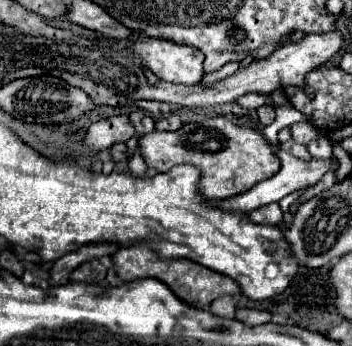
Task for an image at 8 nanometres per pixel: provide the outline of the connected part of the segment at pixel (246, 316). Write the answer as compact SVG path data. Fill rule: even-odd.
M241 308L237 310L237 320L245 322L247 326L257 326L257 324L265 324L271 322L271 312L267 310L255 310L255 308Z

